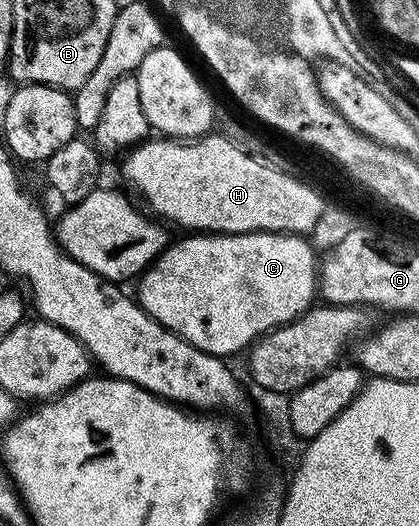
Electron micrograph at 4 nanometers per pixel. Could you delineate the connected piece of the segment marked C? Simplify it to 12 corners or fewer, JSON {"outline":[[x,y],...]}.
{"outline":[[292,233],[186,235],[137,300],[230,359],[302,316],[316,256]]}

